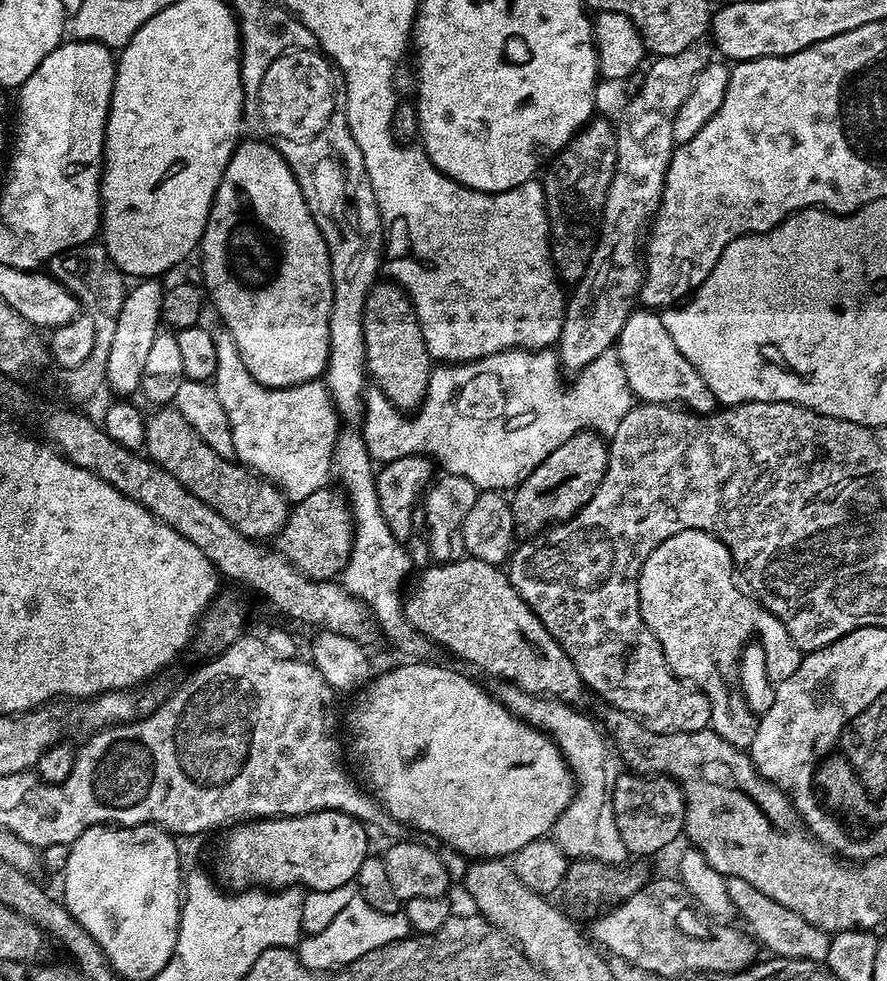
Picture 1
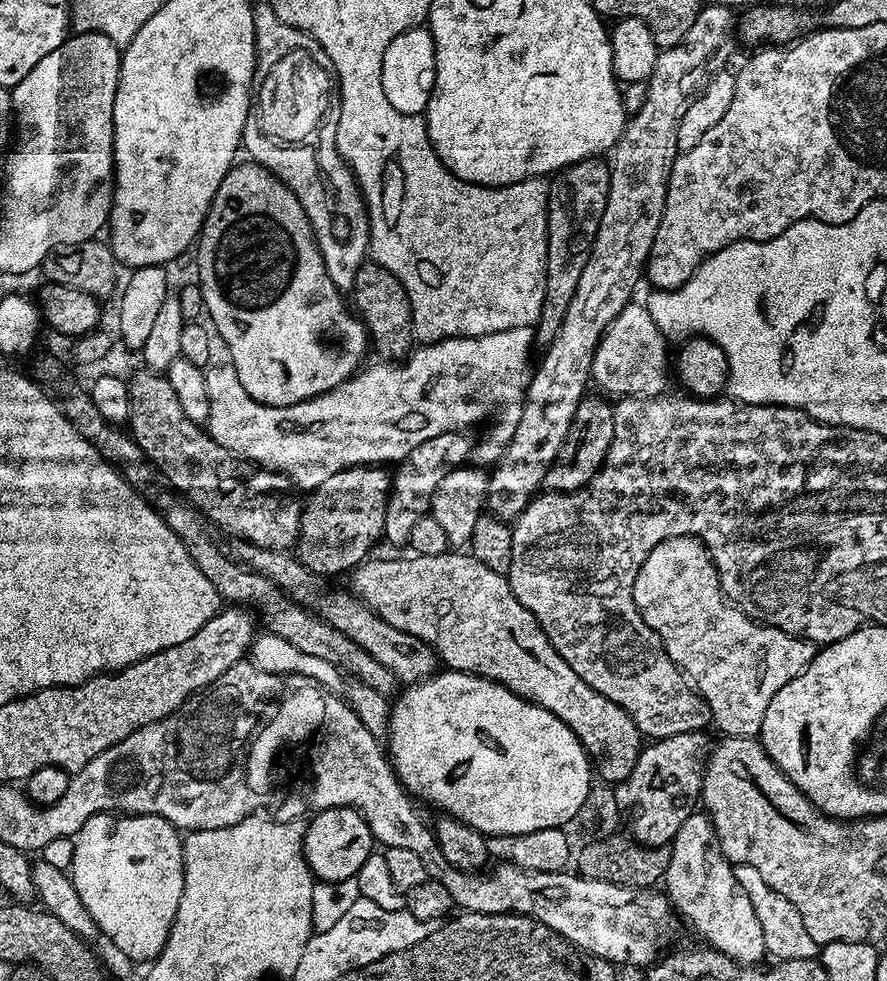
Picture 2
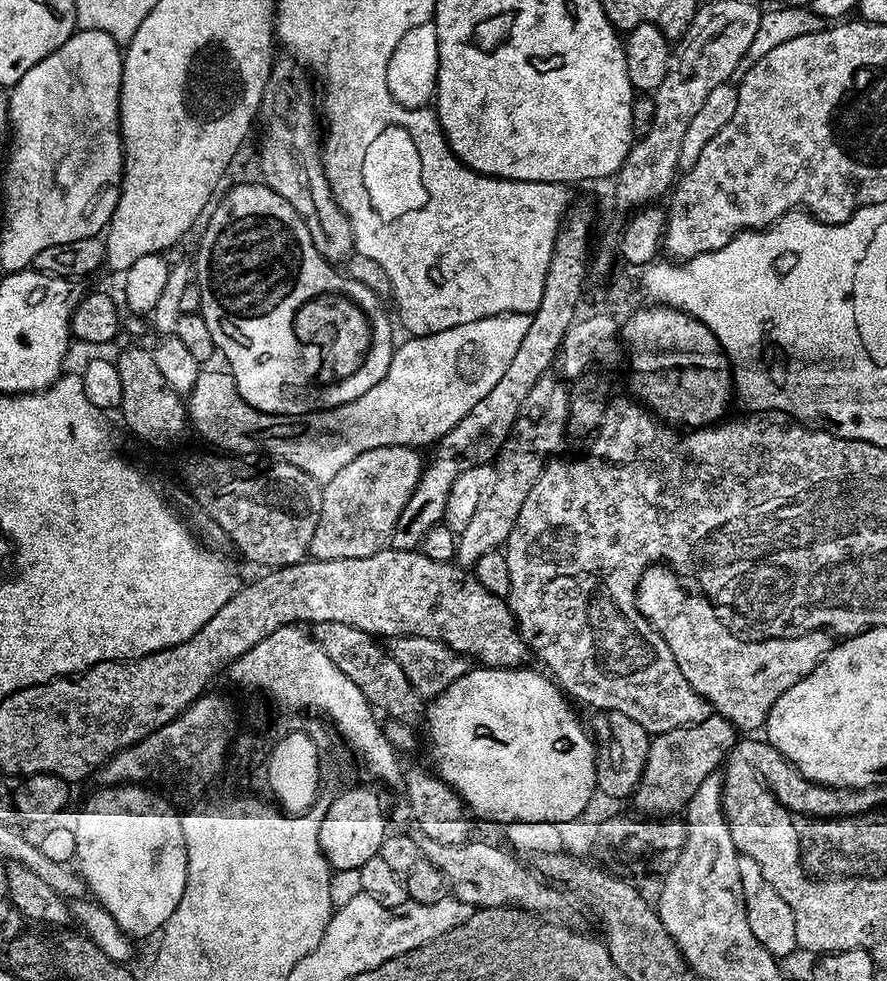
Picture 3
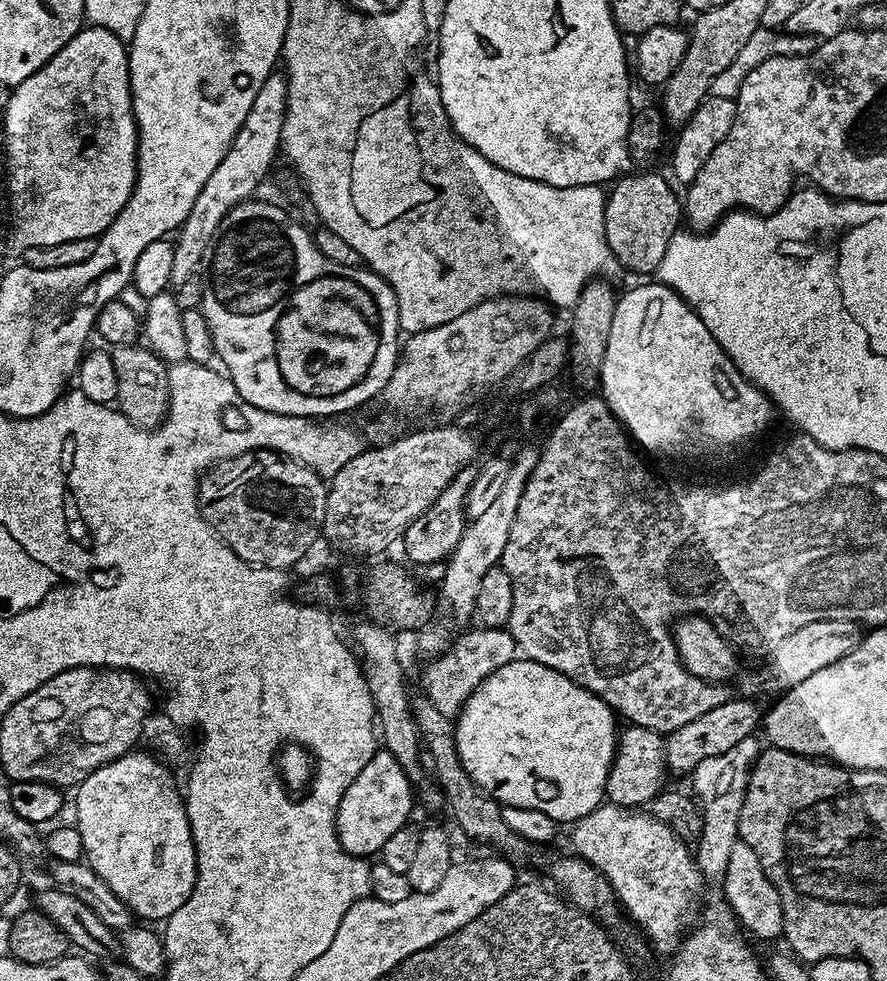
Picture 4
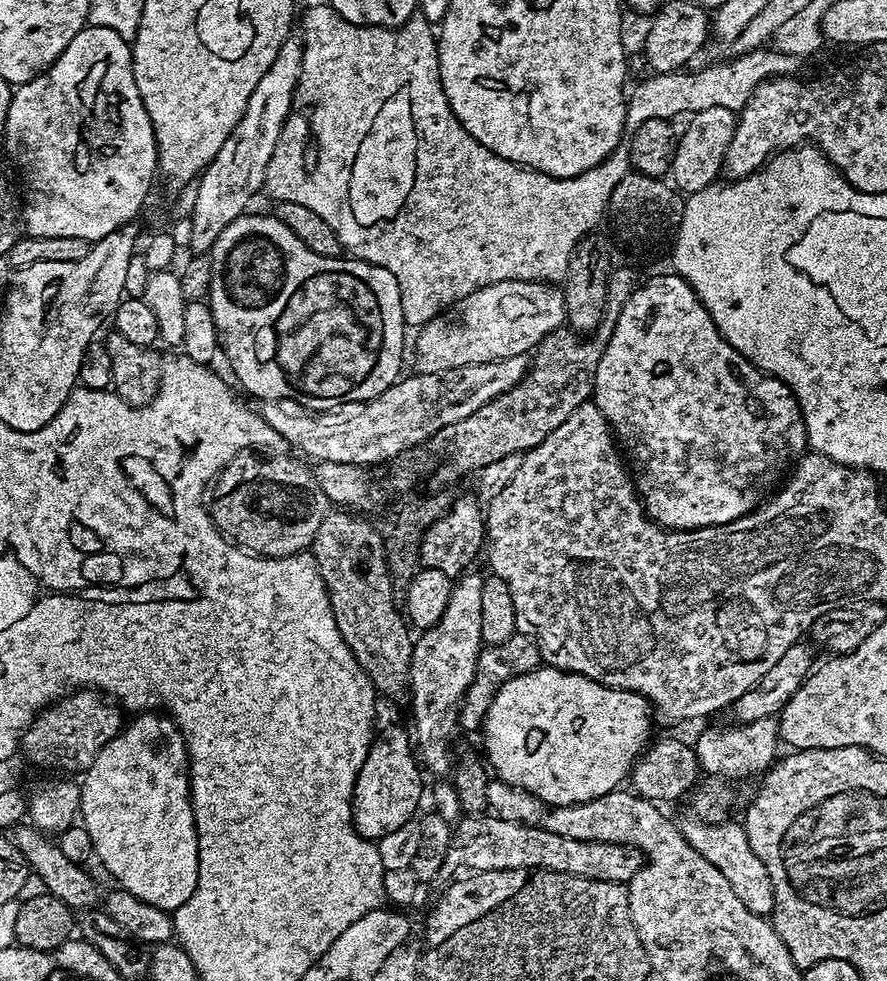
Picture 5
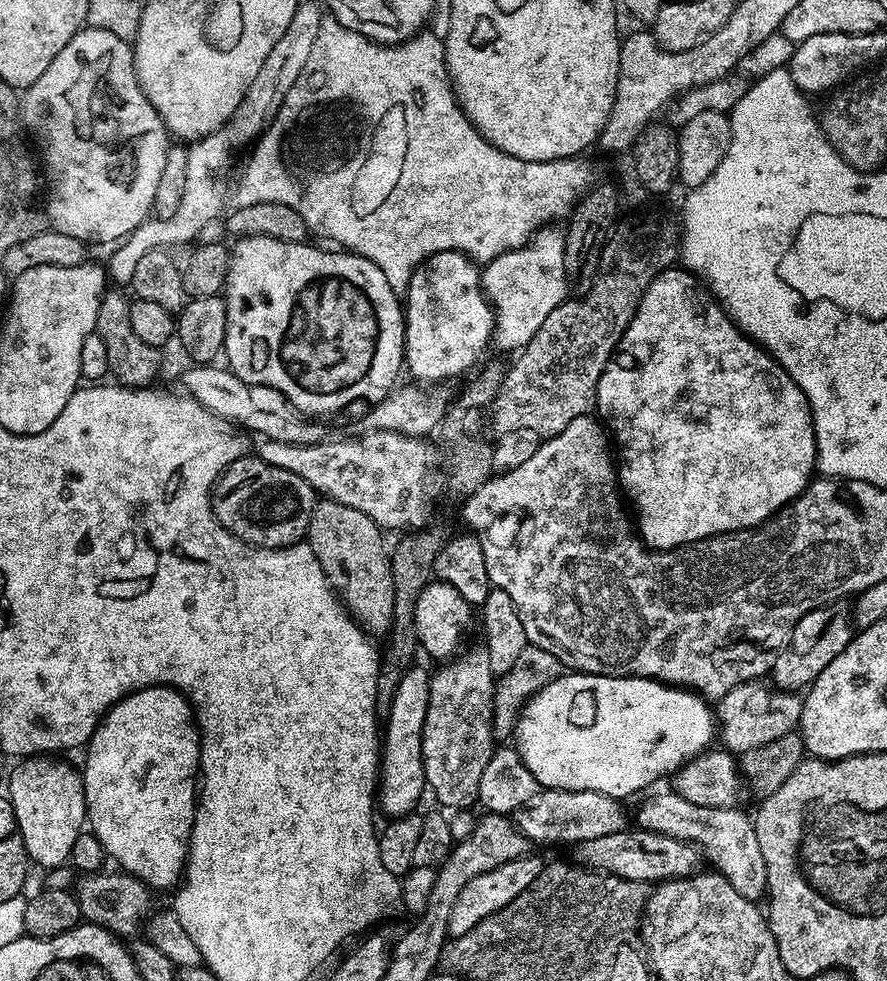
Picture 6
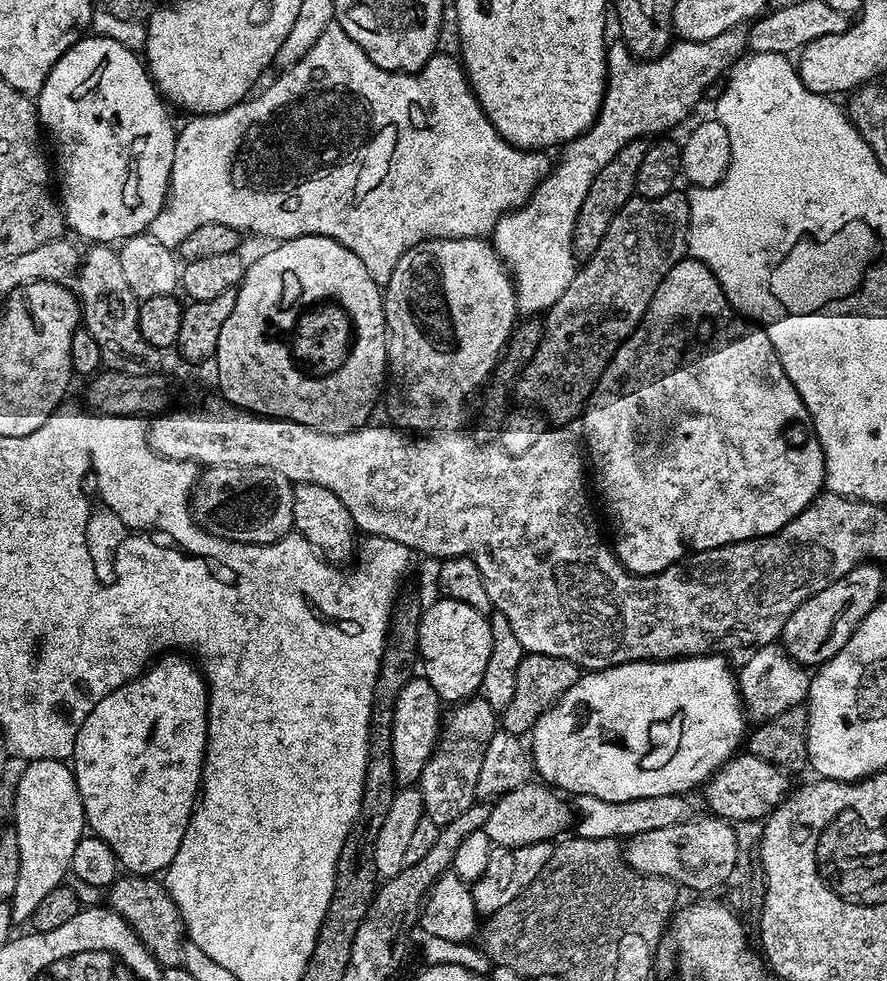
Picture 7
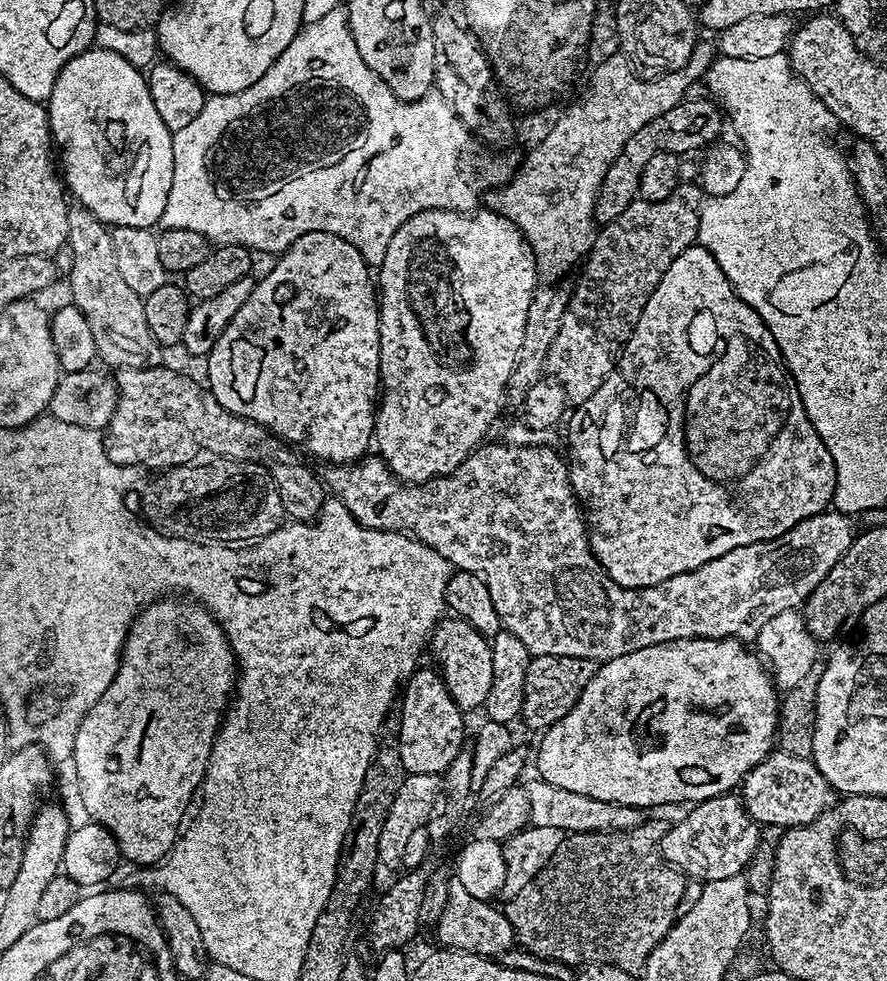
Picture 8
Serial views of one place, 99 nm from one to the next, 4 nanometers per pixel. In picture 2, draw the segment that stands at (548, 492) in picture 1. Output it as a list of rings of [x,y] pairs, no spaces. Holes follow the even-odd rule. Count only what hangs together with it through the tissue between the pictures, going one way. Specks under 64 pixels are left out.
[[[585,395],[581,400],[556,460],[550,470],[546,470],[543,487],[549,492],[579,492],[596,477],[598,470],[604,465],[610,442],[614,442],[613,405],[603,395],[592,395]]]

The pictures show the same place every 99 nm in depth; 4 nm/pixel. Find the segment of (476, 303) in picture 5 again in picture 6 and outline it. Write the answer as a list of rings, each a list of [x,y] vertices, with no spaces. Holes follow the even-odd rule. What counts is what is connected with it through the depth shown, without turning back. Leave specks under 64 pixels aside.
[[[545,226],[533,235],[532,239],[523,248],[515,248],[498,258],[485,263],[482,268],[482,283],[484,286],[484,296],[492,305],[493,312],[496,313],[496,326],[494,329],[494,344],[497,344],[504,352],[515,353],[517,350],[525,348],[542,330],[542,322],[546,322],[558,306],[569,299],[570,281],[568,272],[564,268],[564,232],[556,229],[556,226]]]

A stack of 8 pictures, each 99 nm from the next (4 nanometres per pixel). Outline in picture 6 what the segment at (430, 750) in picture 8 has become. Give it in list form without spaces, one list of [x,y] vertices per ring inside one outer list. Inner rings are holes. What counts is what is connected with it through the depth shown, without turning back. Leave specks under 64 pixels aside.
[[[413,666],[408,669],[408,673],[404,675],[402,678],[402,682],[398,682],[398,690],[394,694],[394,698],[392,699],[392,705],[390,706],[390,710],[388,711],[388,715],[386,717],[386,723],[388,725],[383,725],[382,728],[382,747],[378,752],[378,808],[385,812],[385,817],[395,818],[397,816],[407,816],[409,813],[413,811],[412,808],[416,803],[420,800],[420,795],[425,795],[426,785],[424,782],[424,767],[422,766],[422,726],[426,722],[426,706],[428,705],[428,681],[429,681],[428,672],[419,666]]]

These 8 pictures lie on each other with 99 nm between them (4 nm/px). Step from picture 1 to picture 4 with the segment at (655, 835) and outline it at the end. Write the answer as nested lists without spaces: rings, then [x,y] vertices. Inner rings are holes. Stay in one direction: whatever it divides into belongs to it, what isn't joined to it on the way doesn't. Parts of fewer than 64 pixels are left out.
[[[725,699],[724,703],[716,704],[714,710],[702,714],[702,718],[694,722],[686,722],[686,726],[667,733],[664,742],[664,757],[668,763],[668,772],[690,774],[696,769],[698,762],[702,762],[702,758],[723,754],[724,751],[730,750],[730,746],[742,742],[742,738],[753,735],[761,727],[762,708],[752,701],[755,699],[744,699],[748,700]]]

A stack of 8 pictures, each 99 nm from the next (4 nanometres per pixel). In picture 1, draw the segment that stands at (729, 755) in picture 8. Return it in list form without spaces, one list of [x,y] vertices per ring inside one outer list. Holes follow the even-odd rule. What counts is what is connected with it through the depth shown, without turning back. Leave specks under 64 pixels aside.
[[[408,662],[400,664],[380,677],[373,679],[363,689],[364,697],[356,704],[352,712],[352,752],[356,755],[356,764],[360,767],[359,775],[369,792],[384,806],[384,811],[398,824],[409,824],[428,836],[437,836],[444,844],[449,844],[456,852],[461,852],[467,858],[510,858],[526,842],[547,837],[553,831],[555,822],[570,806],[576,790],[576,782],[571,768],[560,753],[560,747],[554,743],[551,736],[541,732],[517,716],[512,716],[510,710],[501,706],[491,691],[479,688],[468,676],[455,672],[452,668],[443,668],[440,664],[424,664],[428,662]]]

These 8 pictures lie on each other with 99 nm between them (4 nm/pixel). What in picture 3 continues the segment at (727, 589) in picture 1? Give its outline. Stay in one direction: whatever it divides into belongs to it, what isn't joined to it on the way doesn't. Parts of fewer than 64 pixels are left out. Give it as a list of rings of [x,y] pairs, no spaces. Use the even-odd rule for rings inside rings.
[[[663,563],[645,570],[636,587],[636,609],[642,619],[666,642],[686,682],[703,698],[713,713],[730,721],[744,734],[763,729],[770,710],[794,682],[802,682],[814,666],[830,654],[833,633],[807,632],[794,638],[743,640],[720,621],[717,605],[699,591],[687,592],[681,577]]]

